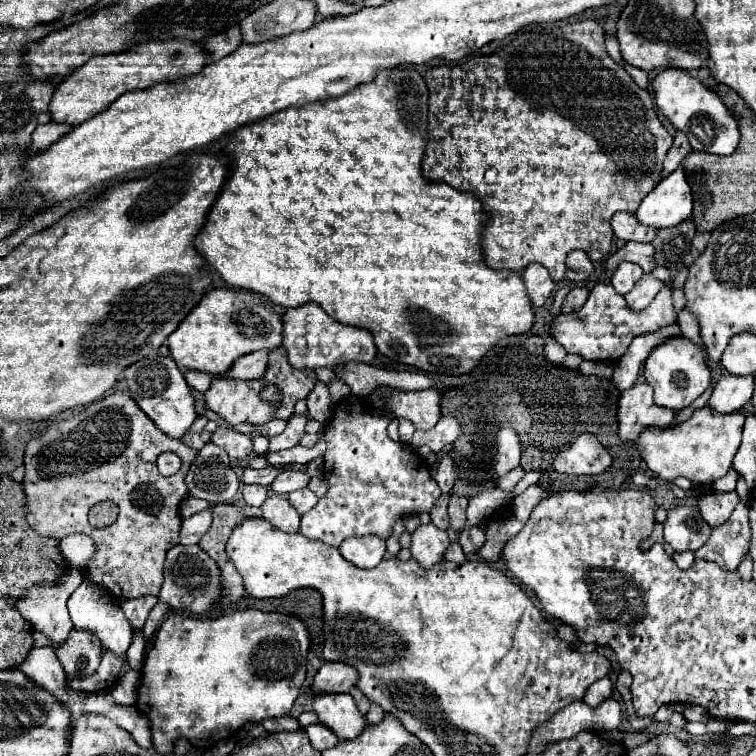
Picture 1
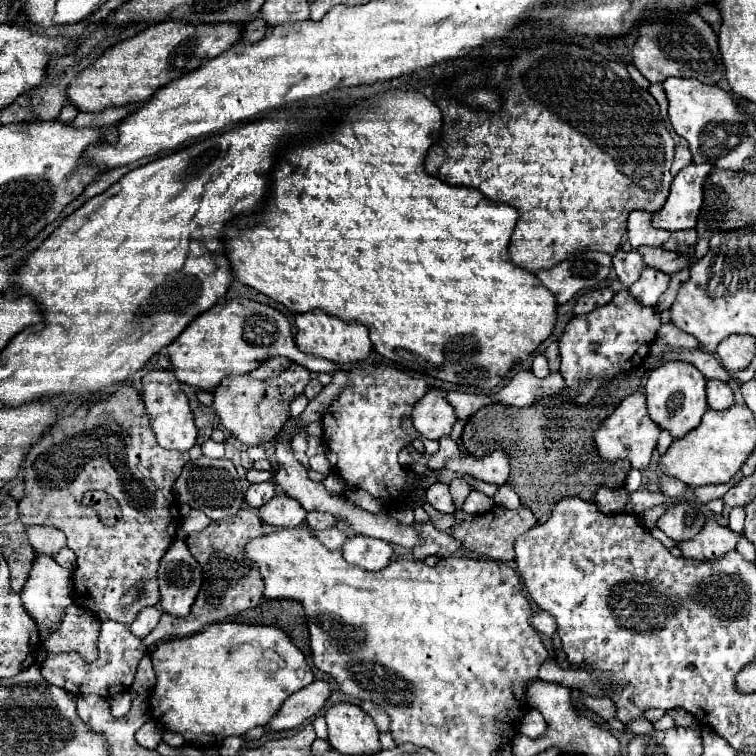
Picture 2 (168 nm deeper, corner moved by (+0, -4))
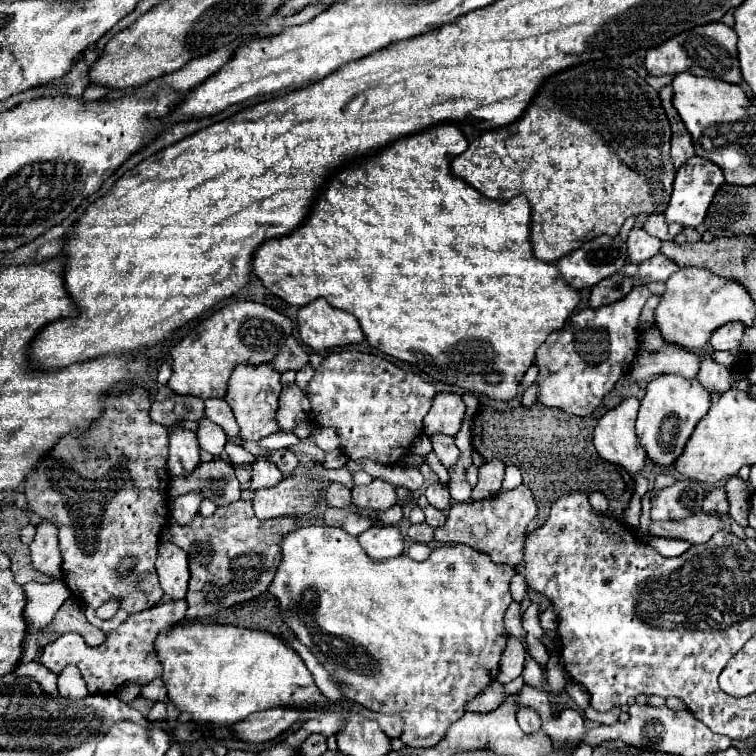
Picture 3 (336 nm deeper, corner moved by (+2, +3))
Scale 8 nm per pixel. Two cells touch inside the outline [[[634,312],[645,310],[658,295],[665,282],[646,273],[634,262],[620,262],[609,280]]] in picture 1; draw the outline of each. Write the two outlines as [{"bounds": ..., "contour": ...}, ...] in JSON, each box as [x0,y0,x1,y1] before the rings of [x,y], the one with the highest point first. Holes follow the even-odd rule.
[{"bounds":[609,261,648,296],"contour":[[[625,261],[620,262],[609,281],[612,283],[612,286],[614,286],[614,289],[616,289],[618,294],[625,296],[626,293],[633,290],[634,285],[647,274],[648,273],[646,273],[642,267],[639,267],[638,264]]]},{"bounds":[624,274,665,312],"contour":[[[647,274],[634,285],[634,289],[627,292],[624,296],[626,304],[634,312],[645,310],[653,302],[654,297],[658,295],[665,282],[656,279],[654,275]]]}]

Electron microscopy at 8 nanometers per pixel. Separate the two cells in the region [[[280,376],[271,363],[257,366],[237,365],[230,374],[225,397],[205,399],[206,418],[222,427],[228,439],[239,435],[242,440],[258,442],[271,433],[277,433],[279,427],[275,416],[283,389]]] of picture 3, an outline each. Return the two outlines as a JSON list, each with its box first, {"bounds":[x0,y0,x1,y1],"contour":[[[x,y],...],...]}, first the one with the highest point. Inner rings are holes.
[{"bounds":[224,363,283,442],"contour":[[[271,363],[257,366],[237,365],[230,374],[224,399],[234,414],[242,440],[258,442],[267,435],[279,431],[275,416],[280,392],[283,389],[280,376],[272,368]]]},{"bounds":[205,397,239,438],"contour":[[[210,397],[205,399],[206,418],[224,429],[227,438],[236,438],[239,435],[238,424],[234,414],[224,398]]]}]

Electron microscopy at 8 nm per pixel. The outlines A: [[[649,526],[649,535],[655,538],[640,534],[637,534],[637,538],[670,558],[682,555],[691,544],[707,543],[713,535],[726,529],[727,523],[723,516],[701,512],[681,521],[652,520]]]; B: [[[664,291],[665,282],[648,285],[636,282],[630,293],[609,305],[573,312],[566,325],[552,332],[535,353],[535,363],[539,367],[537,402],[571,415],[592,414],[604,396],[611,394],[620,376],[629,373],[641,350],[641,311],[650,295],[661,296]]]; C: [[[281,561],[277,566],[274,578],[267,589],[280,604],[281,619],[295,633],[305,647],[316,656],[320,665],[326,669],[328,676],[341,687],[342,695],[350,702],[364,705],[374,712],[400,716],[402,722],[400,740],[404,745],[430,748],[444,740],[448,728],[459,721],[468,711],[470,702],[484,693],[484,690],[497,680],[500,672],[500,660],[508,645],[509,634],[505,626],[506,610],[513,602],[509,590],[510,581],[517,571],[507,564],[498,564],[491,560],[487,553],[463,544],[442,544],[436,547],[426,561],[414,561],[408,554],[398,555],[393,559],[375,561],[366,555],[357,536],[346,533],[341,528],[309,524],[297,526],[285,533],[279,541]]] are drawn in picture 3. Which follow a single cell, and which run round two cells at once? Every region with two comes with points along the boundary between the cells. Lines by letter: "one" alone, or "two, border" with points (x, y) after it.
A: two, border (655, 538), (657, 536), (679, 538), (691, 543)
B: one
C: one

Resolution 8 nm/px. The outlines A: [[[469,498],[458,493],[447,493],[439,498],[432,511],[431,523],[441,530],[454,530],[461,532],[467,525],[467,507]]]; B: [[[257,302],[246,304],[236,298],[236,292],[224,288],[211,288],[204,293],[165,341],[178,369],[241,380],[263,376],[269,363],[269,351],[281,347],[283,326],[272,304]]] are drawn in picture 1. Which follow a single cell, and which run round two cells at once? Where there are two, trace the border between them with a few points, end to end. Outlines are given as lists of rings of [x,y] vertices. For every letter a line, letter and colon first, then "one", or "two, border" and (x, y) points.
A: two, border (452, 493), (447, 506), (449, 527)
B: two, border (269, 350), (257, 349), (242, 354), (226, 371), (220, 374)

